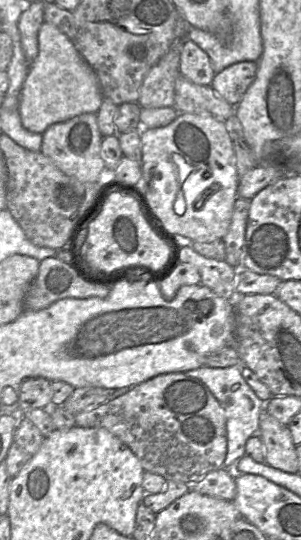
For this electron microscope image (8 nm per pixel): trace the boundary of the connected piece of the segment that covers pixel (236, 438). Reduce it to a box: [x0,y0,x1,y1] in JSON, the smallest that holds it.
[185,365,266,469]

